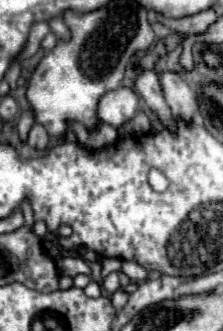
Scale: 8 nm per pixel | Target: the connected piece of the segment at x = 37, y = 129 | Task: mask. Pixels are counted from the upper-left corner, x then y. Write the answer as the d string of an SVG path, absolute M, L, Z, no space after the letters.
M34 124L30 130L30 136L28 136L28 144L36 150L46 150L48 142L50 142L50 138L48 138L46 128L42 124Z

